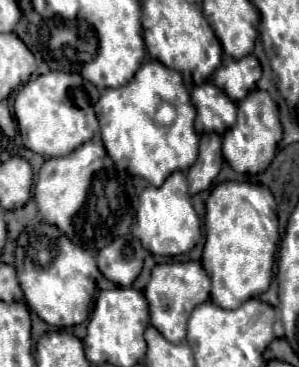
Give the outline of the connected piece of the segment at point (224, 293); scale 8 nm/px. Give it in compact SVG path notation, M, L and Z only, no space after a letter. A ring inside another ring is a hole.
M221 182L205 202L205 248L201 264L211 278L211 300L221 308L237 308L241 302L263 294L273 276L275 250L279 240L279 220L275 214L275 198L267 186L247 182Z

